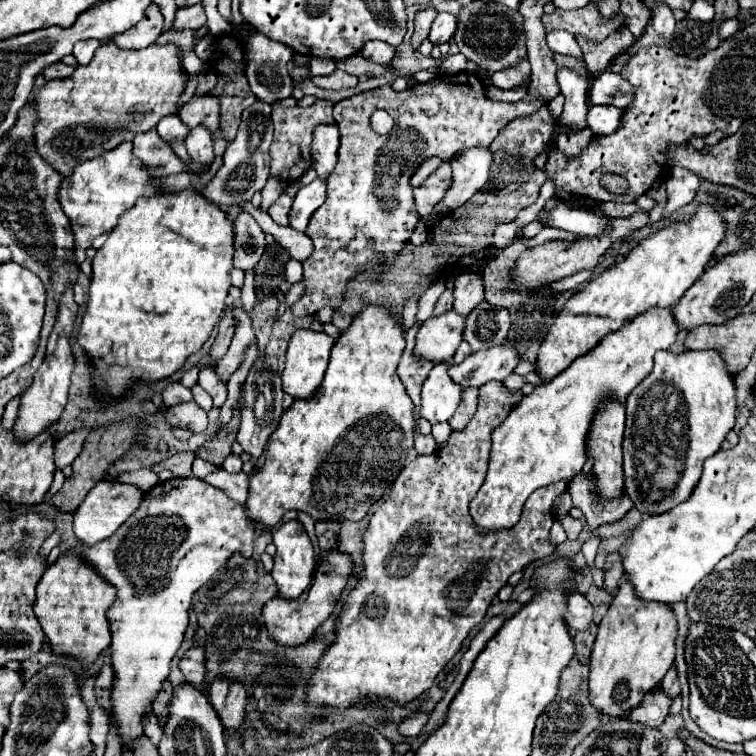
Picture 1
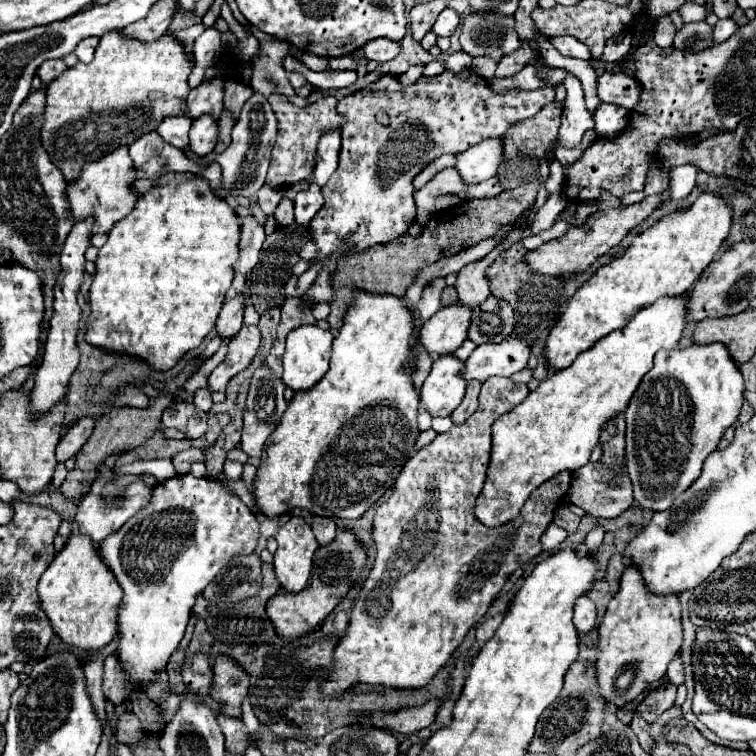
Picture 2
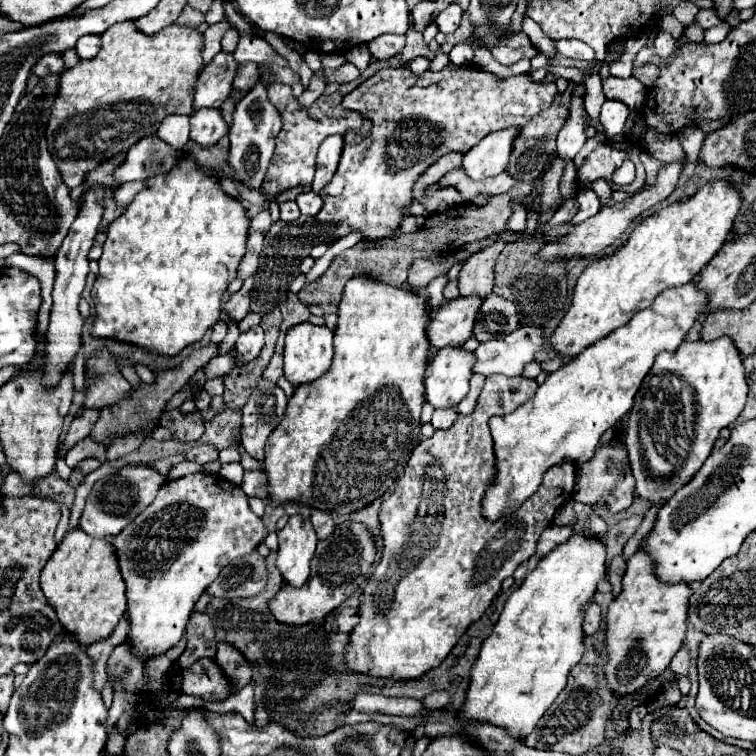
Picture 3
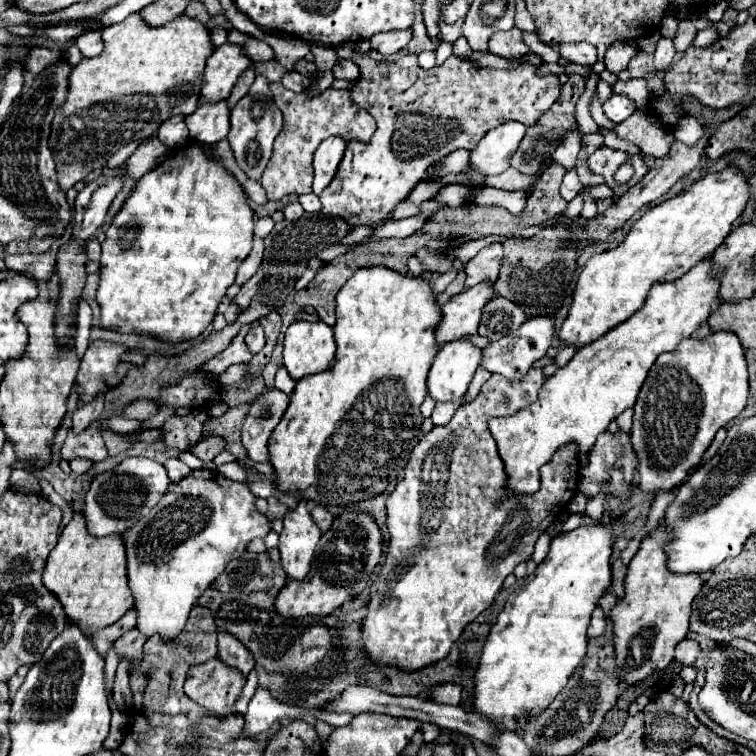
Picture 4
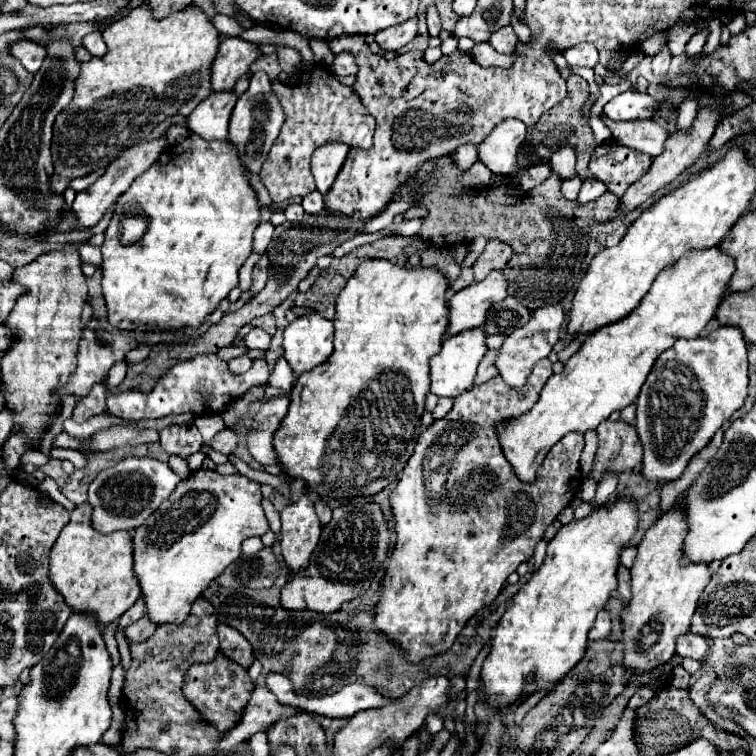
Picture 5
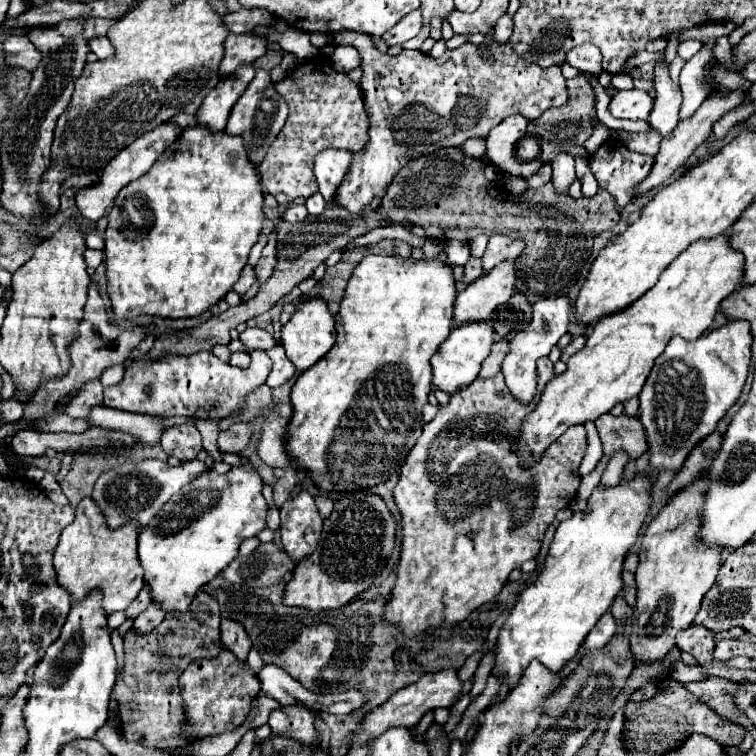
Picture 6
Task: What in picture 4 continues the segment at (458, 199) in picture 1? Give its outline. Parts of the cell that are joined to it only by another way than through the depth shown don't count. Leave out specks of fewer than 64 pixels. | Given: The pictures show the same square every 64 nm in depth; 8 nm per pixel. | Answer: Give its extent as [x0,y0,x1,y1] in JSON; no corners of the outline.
[470,122,526,174]

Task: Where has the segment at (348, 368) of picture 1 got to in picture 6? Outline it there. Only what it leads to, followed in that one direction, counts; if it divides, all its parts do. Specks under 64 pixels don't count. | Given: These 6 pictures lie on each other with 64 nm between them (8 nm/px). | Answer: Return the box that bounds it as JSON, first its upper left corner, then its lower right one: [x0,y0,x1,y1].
[286,254,458,492]

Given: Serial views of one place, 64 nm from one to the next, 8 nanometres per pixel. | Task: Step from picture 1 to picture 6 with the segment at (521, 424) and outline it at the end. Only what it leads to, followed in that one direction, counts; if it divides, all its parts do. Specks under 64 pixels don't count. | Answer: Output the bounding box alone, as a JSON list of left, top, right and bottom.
[520,234,744,460]

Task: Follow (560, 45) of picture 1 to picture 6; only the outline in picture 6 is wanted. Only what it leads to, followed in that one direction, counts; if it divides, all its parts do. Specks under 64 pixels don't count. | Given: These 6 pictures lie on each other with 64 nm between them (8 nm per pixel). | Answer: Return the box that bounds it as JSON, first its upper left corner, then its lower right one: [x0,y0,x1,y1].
[566,44,602,74]

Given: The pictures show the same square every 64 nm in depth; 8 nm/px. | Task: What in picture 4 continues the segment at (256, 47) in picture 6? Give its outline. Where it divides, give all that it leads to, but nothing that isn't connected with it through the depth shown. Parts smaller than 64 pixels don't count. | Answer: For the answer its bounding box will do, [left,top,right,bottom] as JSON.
[202,44,252,102]

